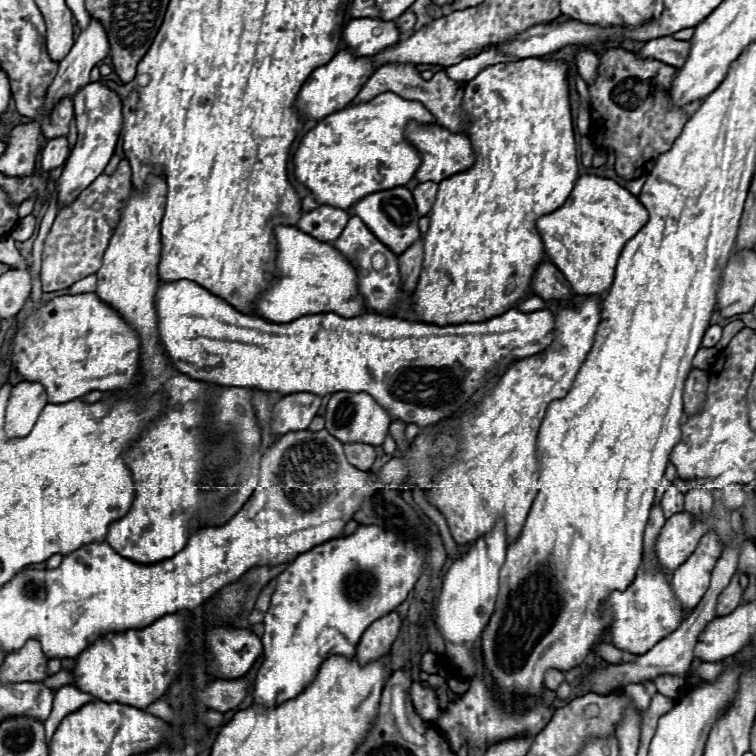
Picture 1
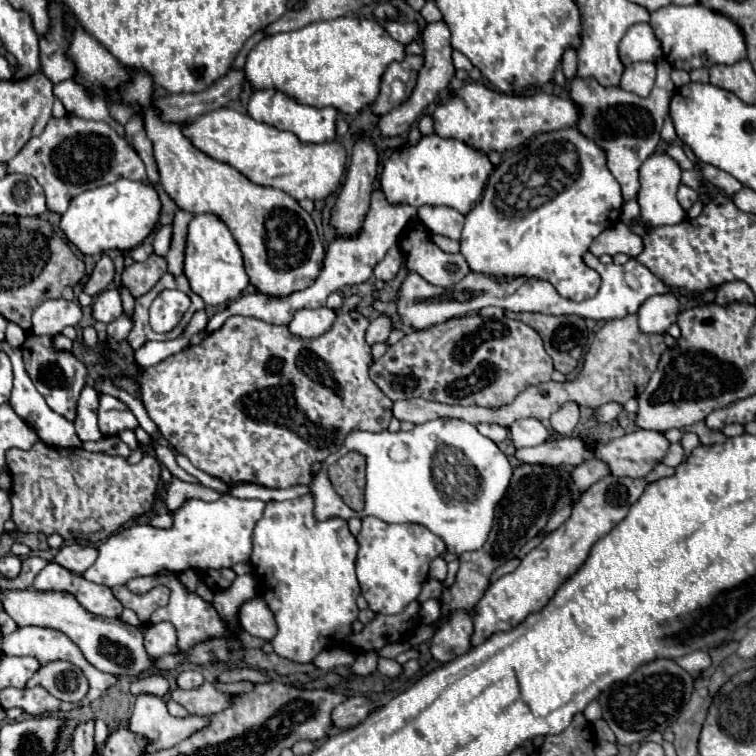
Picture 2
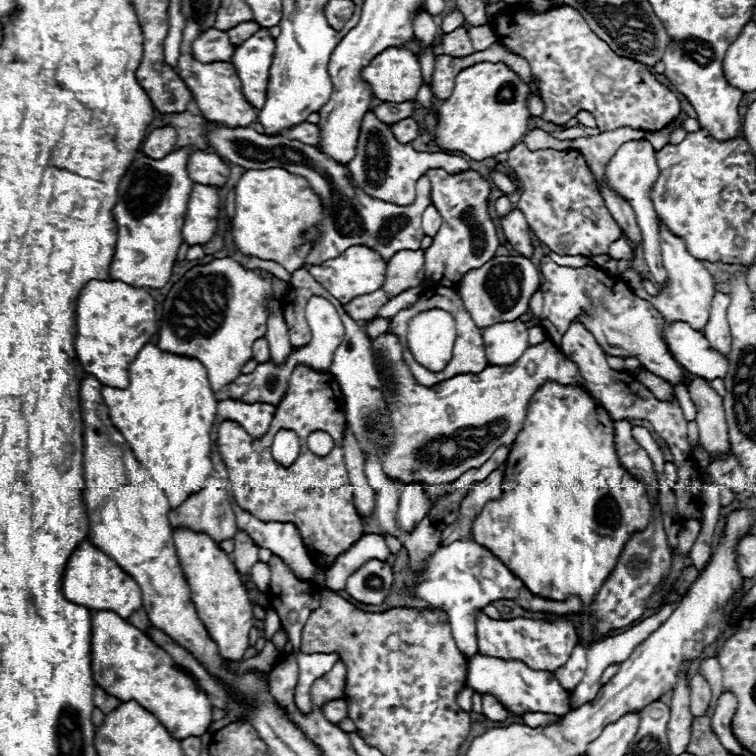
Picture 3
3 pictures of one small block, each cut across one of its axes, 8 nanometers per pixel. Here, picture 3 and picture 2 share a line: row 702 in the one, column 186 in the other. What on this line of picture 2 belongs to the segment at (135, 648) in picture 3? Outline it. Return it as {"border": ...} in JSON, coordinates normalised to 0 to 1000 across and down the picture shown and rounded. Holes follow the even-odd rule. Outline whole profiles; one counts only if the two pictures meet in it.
{"border":[[[175,95],[175,106],[161,114],[161,132],[164,132],[164,138],[180,135],[188,140],[188,151],[193,159],[193,175],[204,190],[204,206],[206,206],[206,217],[209,217],[209,228],[212,228],[212,243],[217,246],[222,259],[241,278],[254,280],[254,283],[283,283],[302,299],[302,304],[307,307],[310,317],[315,320],[315,325],[320,331],[331,376],[344,389],[357,389],[357,392],[370,394],[370,392],[378,392],[378,389],[386,389],[386,386],[394,386],[394,384],[402,384],[405,378],[410,378],[410,373],[415,373],[415,368],[421,368],[421,362],[426,357],[426,344],[431,336],[426,320],[421,317],[421,307],[418,307],[418,299],[415,299],[415,291],[410,288],[410,283],[378,254],[365,251],[365,249],[339,246],[325,233],[320,233],[315,225],[310,225],[307,220],[286,214],[286,212],[275,209],[272,204],[267,204],[265,198],[259,198],[254,193],[254,188],[241,177],[241,164],[220,164],[212,159],[209,148],[201,143],[201,119],[204,119],[204,108],[193,95]]]}

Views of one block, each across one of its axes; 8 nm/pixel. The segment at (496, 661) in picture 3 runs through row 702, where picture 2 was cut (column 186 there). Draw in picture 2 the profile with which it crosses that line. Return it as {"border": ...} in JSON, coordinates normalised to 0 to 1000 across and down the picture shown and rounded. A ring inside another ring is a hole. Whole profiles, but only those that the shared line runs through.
{"border":[[[296,653],[286,664],[249,661],[235,677],[230,677],[230,696],[222,701],[185,693],[148,706],[132,720],[127,743],[108,762],[127,772],[156,775],[212,754],[291,754],[315,743],[328,743],[333,733],[333,701],[347,685],[349,669],[347,661],[317,661],[304,653]]]}

